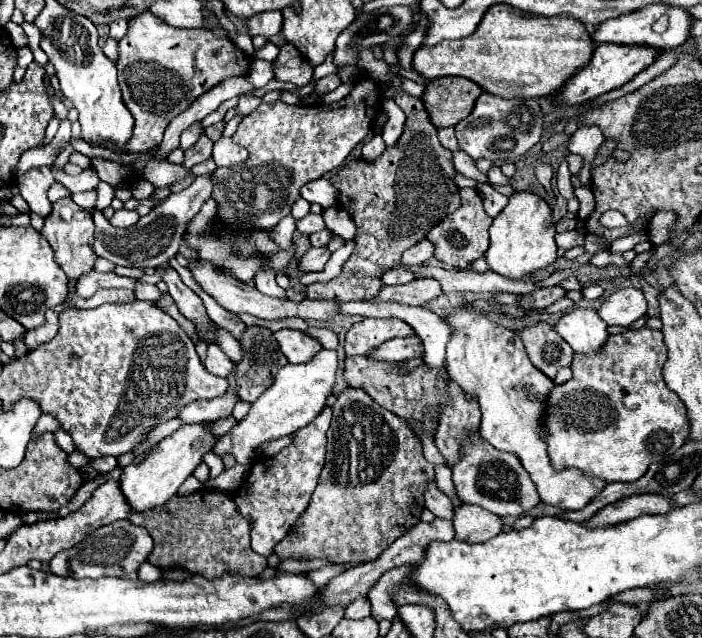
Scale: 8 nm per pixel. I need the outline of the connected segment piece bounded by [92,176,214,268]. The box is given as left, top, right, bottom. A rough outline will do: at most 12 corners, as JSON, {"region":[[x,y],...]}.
{"region":[[198,176],[130,228],[94,208],[98,258],[156,268],[178,254],[188,220],[210,198]]}

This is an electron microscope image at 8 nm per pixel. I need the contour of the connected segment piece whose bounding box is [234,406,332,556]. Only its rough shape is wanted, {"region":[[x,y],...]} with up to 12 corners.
{"region":[[326,406],[236,492],[252,550],[270,556],[324,466]]}

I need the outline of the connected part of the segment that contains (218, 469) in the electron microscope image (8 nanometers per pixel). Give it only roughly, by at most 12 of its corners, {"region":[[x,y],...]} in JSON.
{"region":[[214,452],[206,453],[202,459],[209,460],[210,478],[224,470],[222,459]]}

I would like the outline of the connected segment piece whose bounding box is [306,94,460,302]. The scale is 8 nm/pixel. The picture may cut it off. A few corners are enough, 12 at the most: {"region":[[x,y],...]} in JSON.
{"region":[[420,98],[398,142],[330,178],[358,226],[308,298],[372,300],[382,274],[460,208],[452,152]]}

